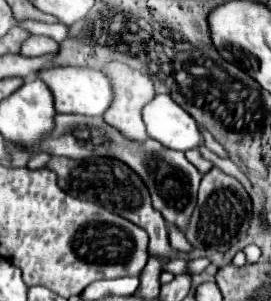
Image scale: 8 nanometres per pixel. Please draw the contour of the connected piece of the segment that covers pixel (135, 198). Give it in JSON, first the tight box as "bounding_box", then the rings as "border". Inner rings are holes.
{"bounding_box":[48,157,172,259],"border":[[[52,157],[48,163],[48,169],[56,171],[58,185],[72,197],[98,203],[100,207],[120,217],[126,217],[128,221],[146,229],[146,233],[150,235],[150,253],[172,259],[172,247],[168,241],[168,225],[162,213],[152,207],[150,193],[134,169],[128,169],[128,165],[122,165],[122,161],[116,161],[112,157],[88,157],[88,159]]]}

